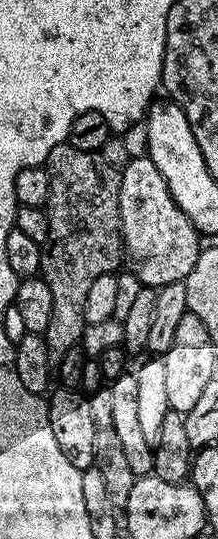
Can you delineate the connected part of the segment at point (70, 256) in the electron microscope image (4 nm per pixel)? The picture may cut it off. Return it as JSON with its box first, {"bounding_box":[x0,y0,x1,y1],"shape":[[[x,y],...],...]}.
{"bounding_box":[39,141,122,365],"shape":[[[68,141],[51,149],[47,170],[51,181],[47,204],[49,242],[41,252],[39,275],[47,281],[47,289],[51,289],[51,325],[47,325],[43,338],[50,364],[55,365],[67,349],[80,344],[81,334],[85,332],[85,306],[91,285],[98,277],[112,275],[122,266],[121,173],[118,168],[107,165],[98,152],[75,149]]]}

